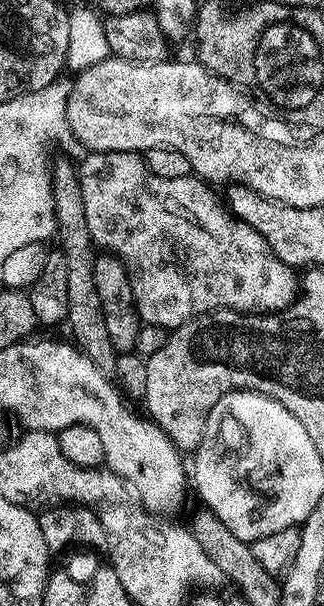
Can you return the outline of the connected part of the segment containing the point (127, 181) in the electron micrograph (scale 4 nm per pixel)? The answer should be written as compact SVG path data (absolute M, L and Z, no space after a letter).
M93 151L84 156L83 164L80 162L77 170L81 185L81 201L85 201L85 221L89 224L91 240L95 243L96 248L116 255L125 265L125 269L129 273L137 313L143 323L164 329L174 329L186 323L188 319L195 319L198 315L205 315L209 311L241 311L244 315L269 315L276 311L283 311L295 302L301 290L296 268L281 261L281 257L277 257L273 253L273 249L269 249L265 237L261 237L261 233L257 233L257 229L253 229L248 223L238 219L226 202L220 196L219 199L215 196L216 188L212 184L194 174L185 177L157 177L149 169L146 158L137 151L126 151L125 153Z

